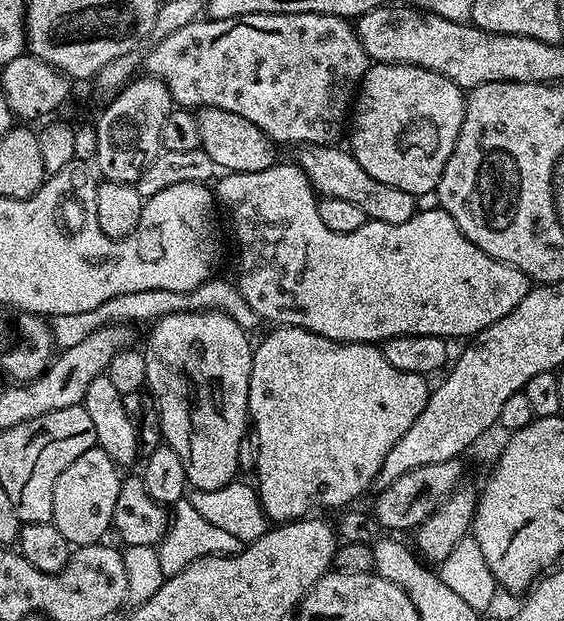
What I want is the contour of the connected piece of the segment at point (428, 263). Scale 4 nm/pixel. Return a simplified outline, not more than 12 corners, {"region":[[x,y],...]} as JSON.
{"region":[[297,164],[227,172],[236,284],[333,341],[469,339],[531,291],[440,207],[324,227]]}

